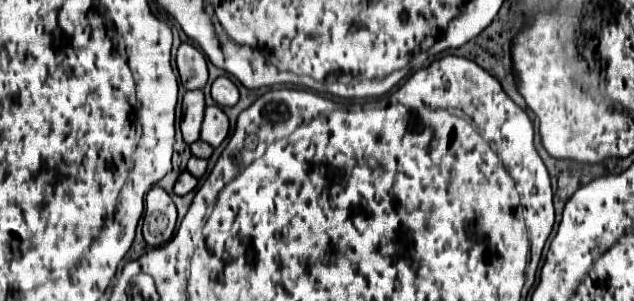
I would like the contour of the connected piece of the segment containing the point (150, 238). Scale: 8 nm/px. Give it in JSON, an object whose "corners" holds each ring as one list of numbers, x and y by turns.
{"corners":[[155,186,145,198,145,216,143,216,143,236,149,246,161,246,173,236,177,222,177,210,171,196]]}

